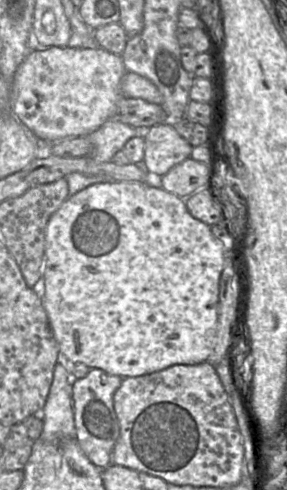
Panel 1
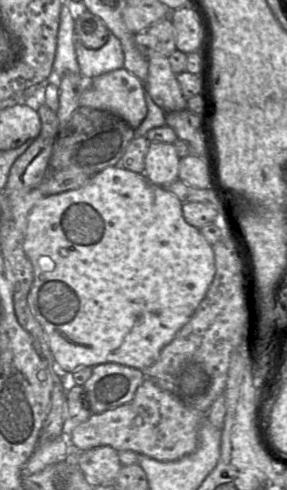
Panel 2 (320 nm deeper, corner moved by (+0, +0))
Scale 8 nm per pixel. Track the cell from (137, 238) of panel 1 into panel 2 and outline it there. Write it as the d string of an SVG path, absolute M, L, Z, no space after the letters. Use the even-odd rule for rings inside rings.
M108 167L92 176L83 187L45 196L32 208L23 245L34 272L28 304L46 334L59 369L73 373L81 367L93 368L99 364L116 363L145 371L157 361L163 347L170 343L190 320L214 279L216 265L212 246L199 229L185 221L182 205L174 194L150 182L144 174L137 174L124 167Z

